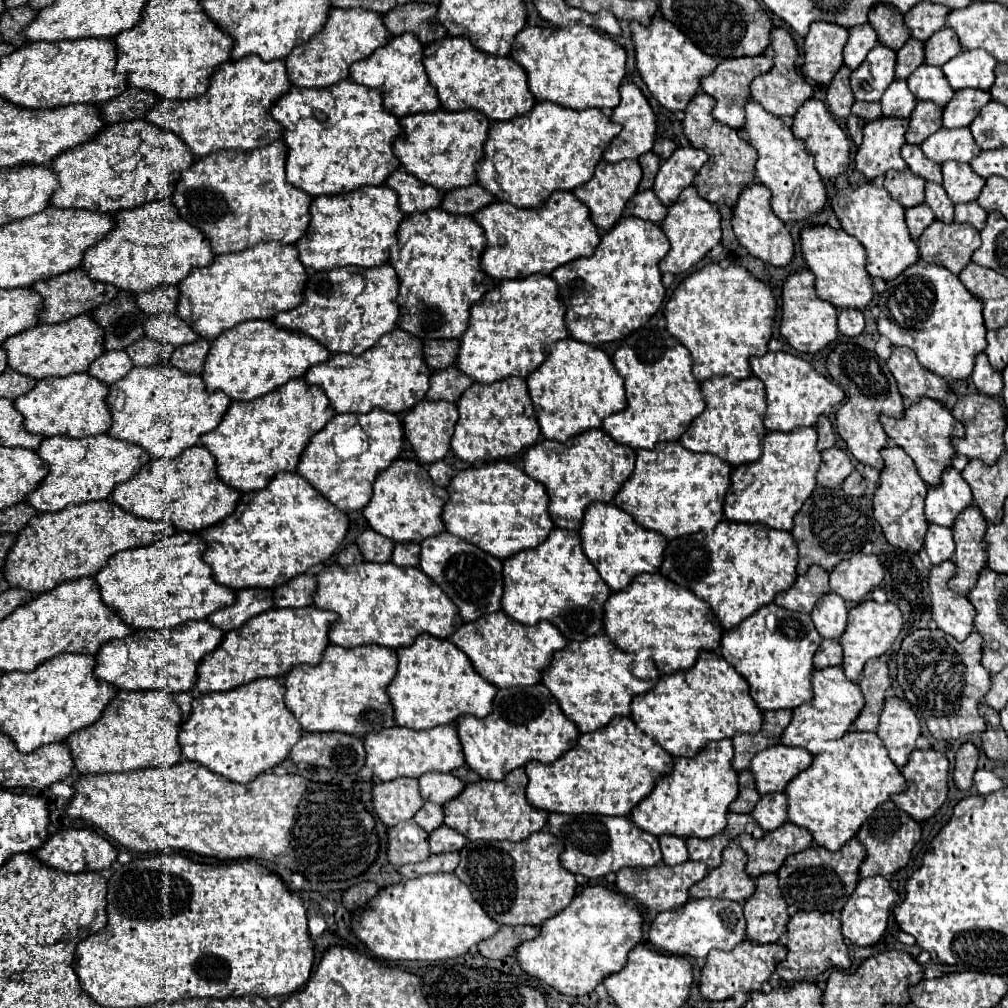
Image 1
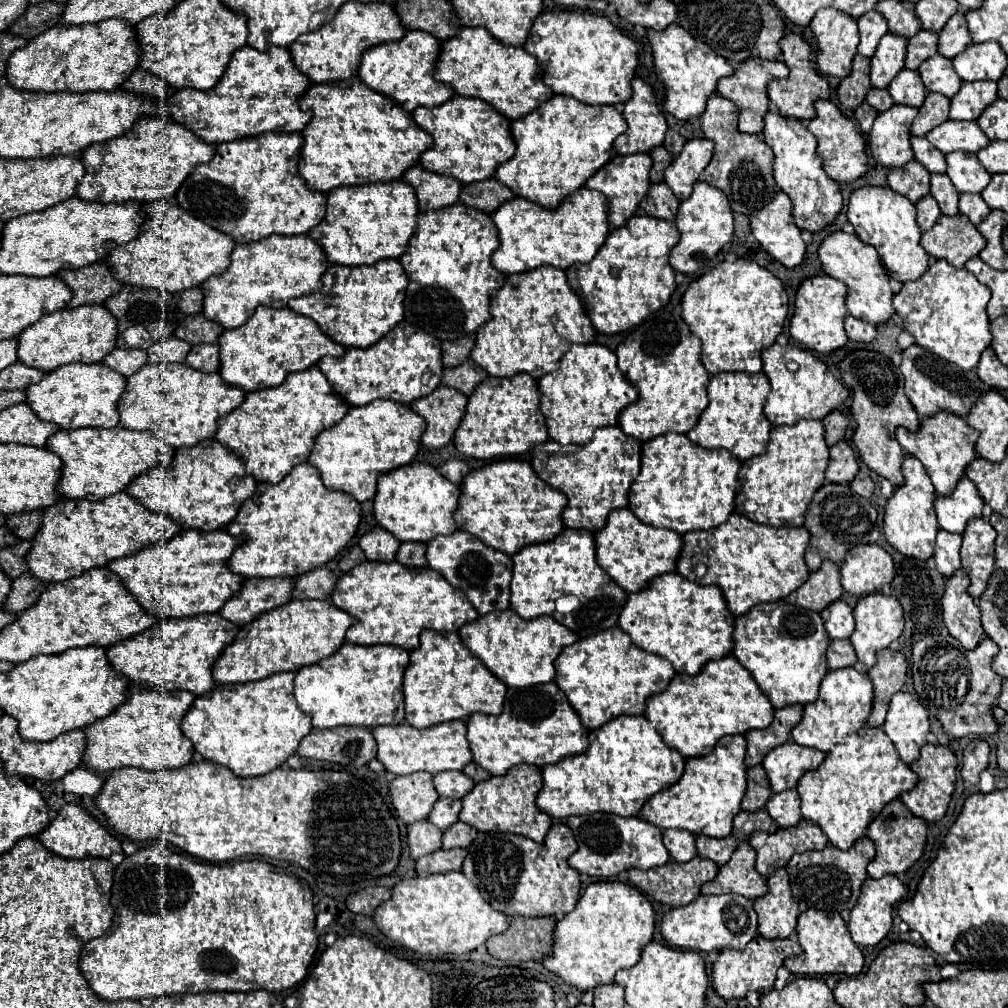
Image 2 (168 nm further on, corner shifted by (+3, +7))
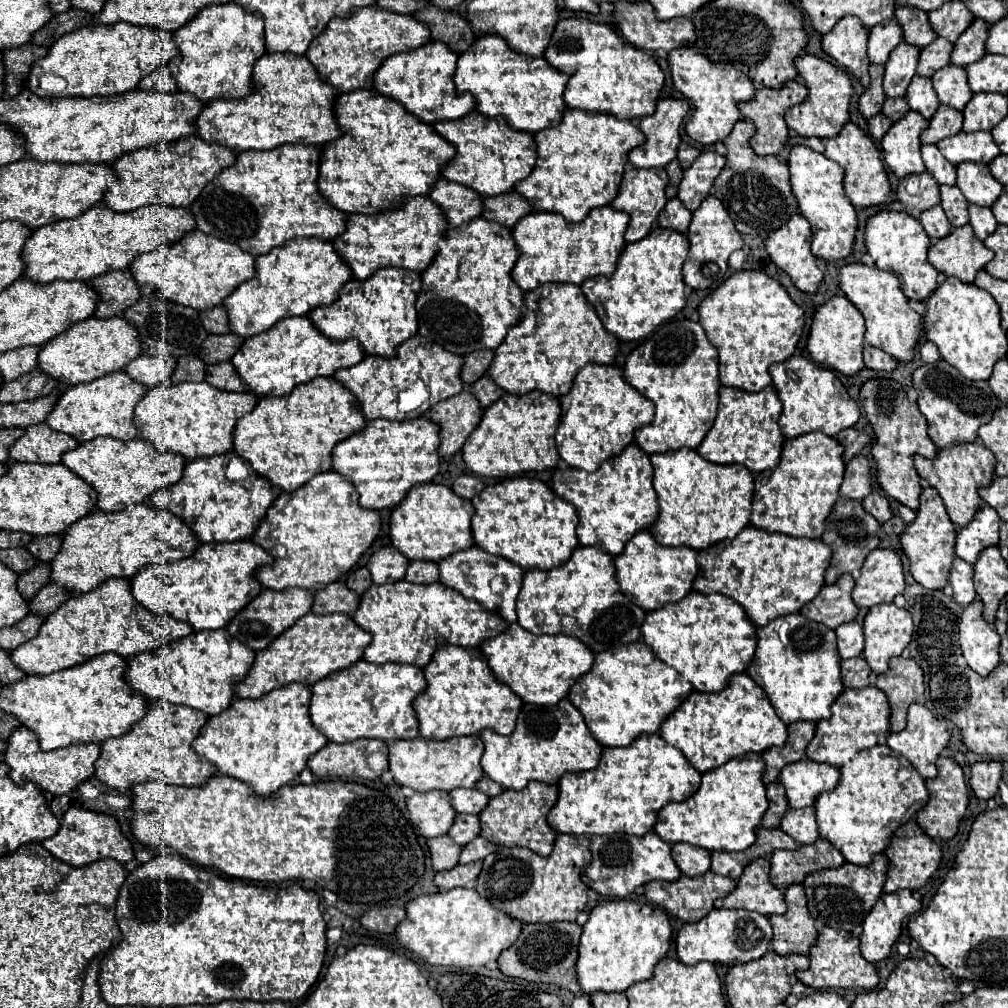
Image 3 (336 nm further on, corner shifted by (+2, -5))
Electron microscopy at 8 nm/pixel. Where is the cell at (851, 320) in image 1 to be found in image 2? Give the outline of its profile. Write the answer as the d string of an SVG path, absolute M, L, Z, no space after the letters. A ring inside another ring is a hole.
M853 316L845 318L845 332L851 340L857 340L857 342L871 342L875 338L875 326L863 320L855 320Z

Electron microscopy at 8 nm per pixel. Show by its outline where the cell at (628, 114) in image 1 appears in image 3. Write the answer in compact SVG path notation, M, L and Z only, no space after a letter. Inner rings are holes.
M664 98L652 116L640 120L640 130L646 142L628 154L628 160L636 168L662 168L676 158L680 146L680 126L690 112L686 100Z

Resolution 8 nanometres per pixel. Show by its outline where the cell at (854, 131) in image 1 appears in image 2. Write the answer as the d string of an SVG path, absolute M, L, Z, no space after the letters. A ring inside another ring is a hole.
M865 102L855 110L855 120L857 120L857 126L859 126L859 130L861 130L863 134L867 134L867 132L871 130L871 124L873 124L875 116L877 116L877 110L871 108L871 106L865 104Z

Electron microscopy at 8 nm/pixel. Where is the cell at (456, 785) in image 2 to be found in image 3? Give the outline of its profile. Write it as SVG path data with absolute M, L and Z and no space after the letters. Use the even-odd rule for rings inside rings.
M456 788L450 792L450 800L452 800L452 806L456 808L456 812L464 812L464 814L480 814L488 802L490 802L490 796L476 790L476 788L470 788L470 790L464 790L464 788Z

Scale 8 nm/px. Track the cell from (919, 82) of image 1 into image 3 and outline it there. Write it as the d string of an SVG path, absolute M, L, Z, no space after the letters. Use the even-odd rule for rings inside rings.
M948 64L948 66L940 68L932 76L932 84L938 94L940 104L946 104L950 108L962 110L968 104L968 100L972 98L972 90L968 88L968 76L966 76L964 66Z

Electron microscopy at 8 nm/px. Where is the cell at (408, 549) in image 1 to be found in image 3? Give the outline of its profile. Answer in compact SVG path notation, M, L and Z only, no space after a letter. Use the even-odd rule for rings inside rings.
M414 560L408 566L406 580L416 582L416 584L430 584L440 578L440 568L436 562L426 562L426 560Z

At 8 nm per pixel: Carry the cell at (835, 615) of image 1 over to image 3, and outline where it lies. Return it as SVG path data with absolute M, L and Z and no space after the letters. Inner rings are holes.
M848 622L836 628L840 658L856 658L864 650L864 632L858 622Z

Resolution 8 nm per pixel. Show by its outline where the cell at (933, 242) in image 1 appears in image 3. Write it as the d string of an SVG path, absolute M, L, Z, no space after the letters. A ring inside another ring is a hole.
M960 226L950 232L950 236L936 240L930 246L928 260L944 276L954 276L966 284L972 284L976 272L982 270L994 252L990 252L972 232L972 228Z

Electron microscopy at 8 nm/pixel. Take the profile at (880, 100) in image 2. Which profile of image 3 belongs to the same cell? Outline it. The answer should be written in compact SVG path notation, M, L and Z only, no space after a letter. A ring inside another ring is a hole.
M888 98L886 102L884 102L884 114L892 120L892 122L898 122L906 112L908 112L910 108L908 108L908 102L904 100L904 98Z

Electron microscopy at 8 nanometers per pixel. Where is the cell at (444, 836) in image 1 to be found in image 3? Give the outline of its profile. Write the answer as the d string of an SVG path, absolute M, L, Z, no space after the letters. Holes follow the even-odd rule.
M478 836L476 840L472 840L470 844L466 844L462 848L462 854L460 854L460 864L470 864L470 862L476 862L476 860L484 860L488 854L492 854L496 850L496 844L492 844L490 840Z

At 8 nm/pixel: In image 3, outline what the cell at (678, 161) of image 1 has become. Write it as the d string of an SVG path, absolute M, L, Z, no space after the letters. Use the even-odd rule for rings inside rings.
M702 152L696 162L688 170L684 170L684 178L678 188L678 198L690 212L694 212L700 202L710 196L712 184L724 164L726 158L718 152Z

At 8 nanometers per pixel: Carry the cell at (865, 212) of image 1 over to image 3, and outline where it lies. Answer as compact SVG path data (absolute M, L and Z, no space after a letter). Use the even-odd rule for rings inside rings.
M882 210L876 216L872 216L866 224L866 248L880 270L892 272L900 278L902 292L908 298L924 302L936 290L940 272L926 258L930 248L930 238L924 232L922 224L910 214Z

